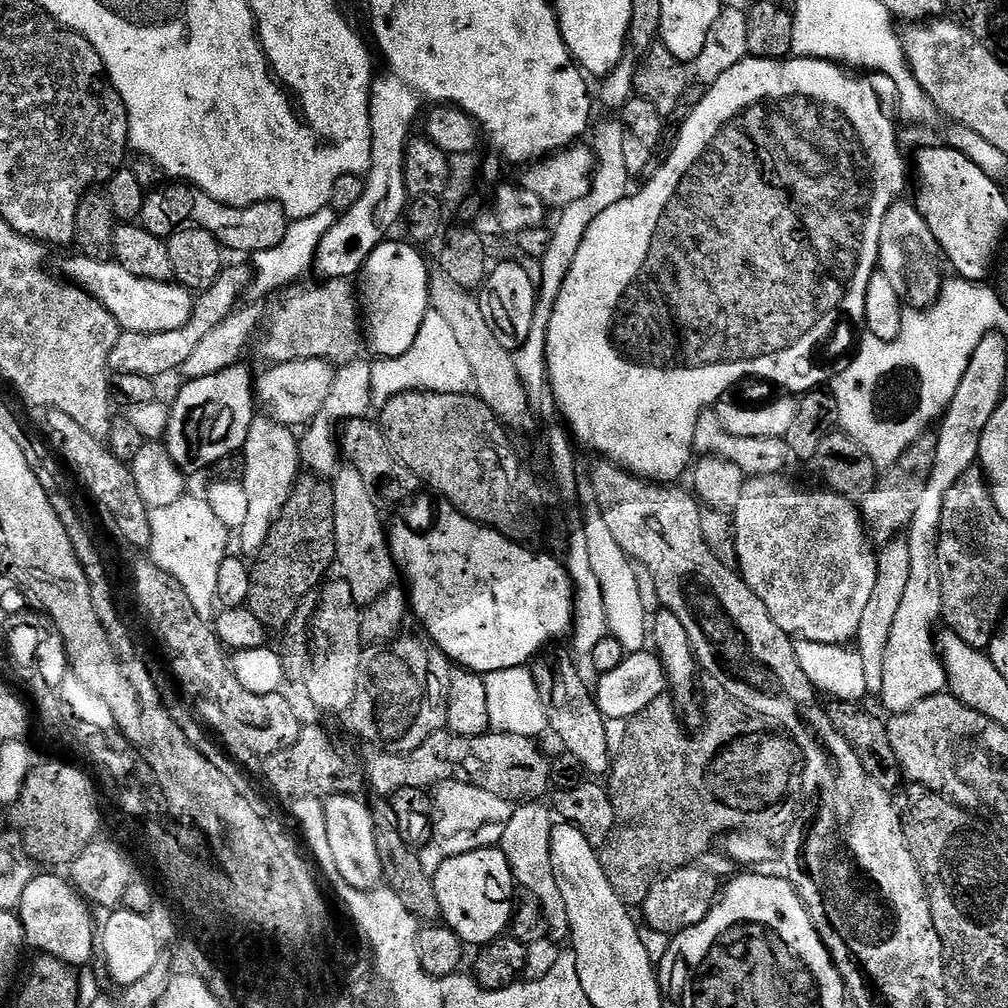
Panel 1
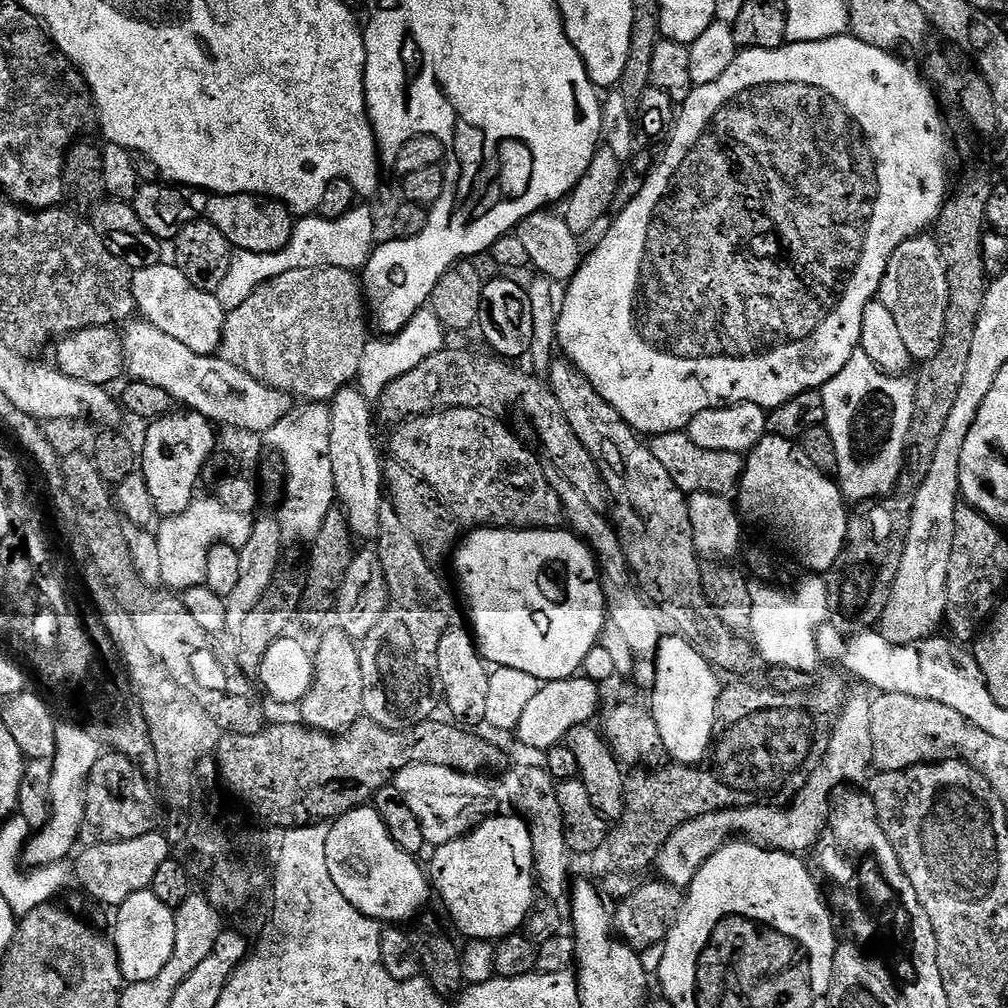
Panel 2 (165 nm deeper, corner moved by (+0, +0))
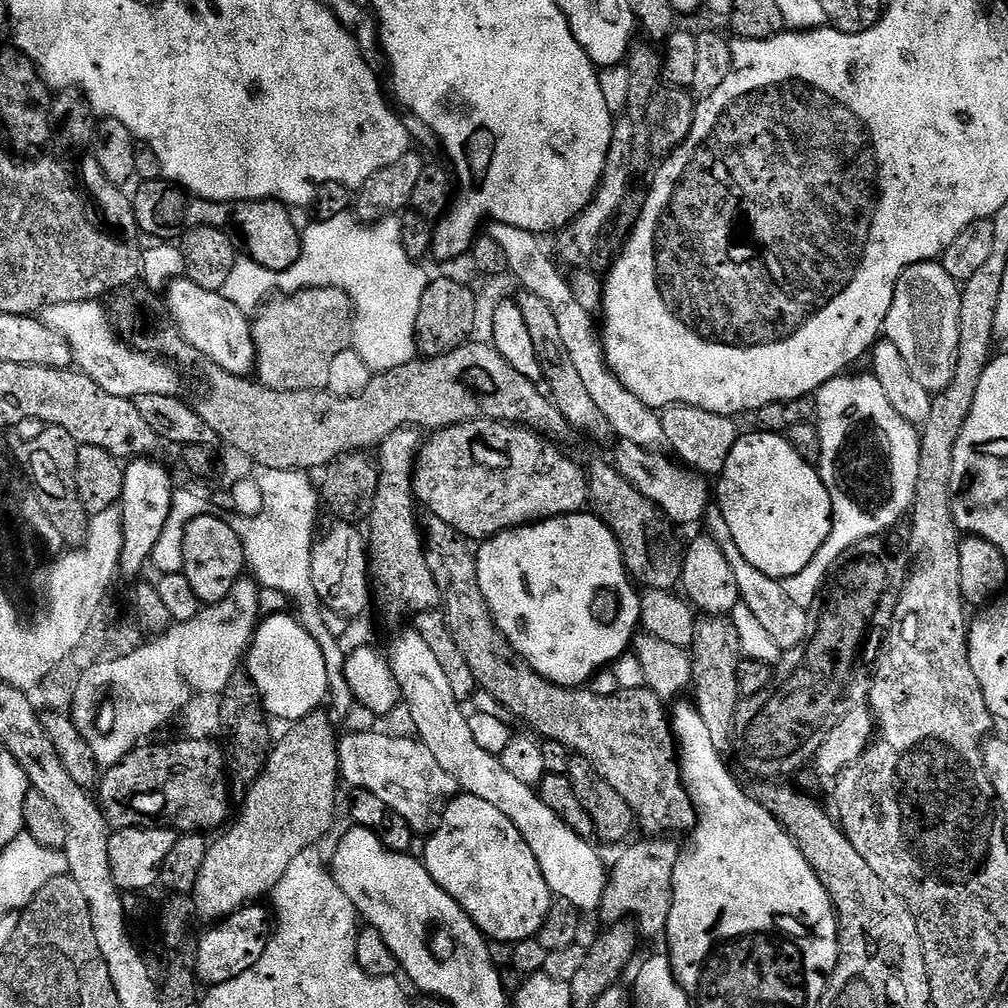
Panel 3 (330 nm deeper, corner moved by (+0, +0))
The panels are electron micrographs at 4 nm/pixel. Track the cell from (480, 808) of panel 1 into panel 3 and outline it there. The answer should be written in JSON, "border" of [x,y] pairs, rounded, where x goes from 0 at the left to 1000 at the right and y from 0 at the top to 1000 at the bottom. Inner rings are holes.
{"border":[[[345,726],[336,731],[337,773],[346,783],[358,782],[375,788],[379,796],[409,820],[410,826],[428,826],[441,798],[453,789],[450,772],[435,760],[431,748],[416,733],[404,734],[378,726]]]}

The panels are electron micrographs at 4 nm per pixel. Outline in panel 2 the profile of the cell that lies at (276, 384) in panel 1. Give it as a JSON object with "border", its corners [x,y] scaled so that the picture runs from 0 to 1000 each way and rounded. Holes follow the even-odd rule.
{"border":[[[142,315],[131,320],[128,320],[121,329],[123,363],[126,372],[128,374],[131,372],[132,378],[157,383],[157,387],[165,387],[165,391],[169,391],[176,402],[200,411],[205,417],[210,418],[211,422],[222,421],[221,424],[226,427],[230,424],[239,424],[241,427],[263,431],[291,406],[292,397],[286,390],[256,379],[256,375],[244,371],[244,367],[236,367],[236,363],[218,356],[217,352],[201,353],[196,351],[192,347],[181,343],[181,339],[169,335],[169,331],[161,331],[161,327],[157,327],[157,323],[147,320]]]}

